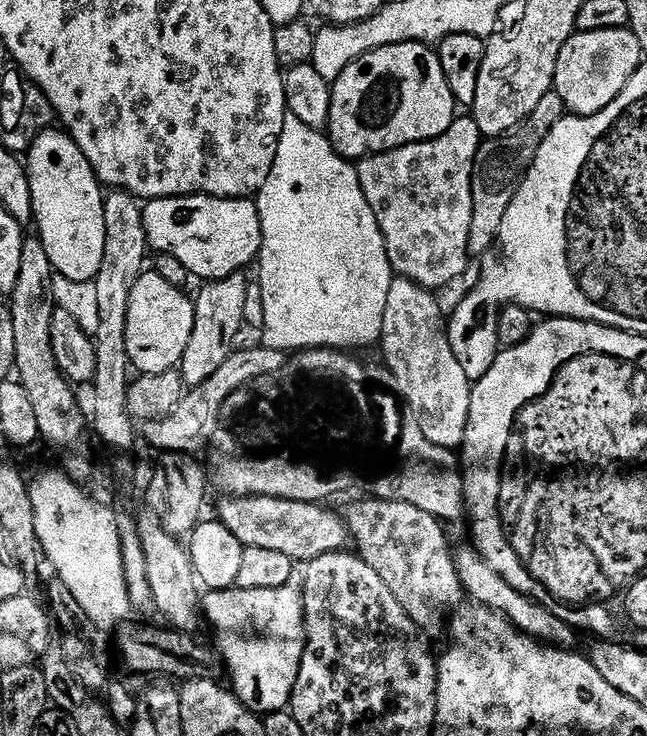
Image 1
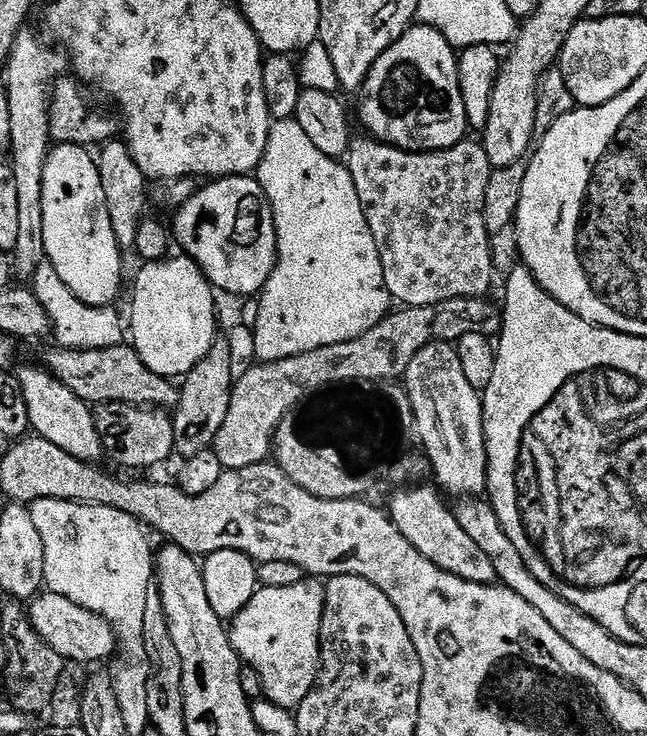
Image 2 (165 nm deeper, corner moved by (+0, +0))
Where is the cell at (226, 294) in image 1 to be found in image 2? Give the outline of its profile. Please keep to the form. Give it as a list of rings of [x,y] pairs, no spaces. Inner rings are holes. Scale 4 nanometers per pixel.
[[[220,338],[208,351],[206,358],[202,358],[198,366],[194,366],[194,370],[190,370],[179,385],[178,399],[172,416],[177,457],[187,458],[211,448],[218,430],[222,428],[222,422],[226,420],[226,410],[230,410],[233,383],[230,346],[227,339]]]

